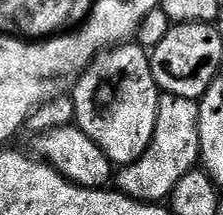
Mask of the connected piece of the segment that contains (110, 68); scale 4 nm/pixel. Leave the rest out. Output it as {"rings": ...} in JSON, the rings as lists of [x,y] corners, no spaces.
{"rings":[[[126,42],[110,47],[108,50],[102,51],[100,54],[93,57],[92,63],[76,77],[77,85],[71,91],[71,99],[75,106],[75,124],[76,127],[83,130],[83,134],[87,134],[87,138],[91,138],[91,142],[95,142],[95,146],[99,146],[99,150],[103,150],[103,154],[108,158],[109,163],[114,166],[124,166],[138,159],[145,152],[146,146],[149,145],[151,138],[155,132],[155,122],[157,121],[157,111],[159,110],[159,102],[161,101],[162,93],[159,91],[153,71],[151,70],[151,62],[149,61],[150,53],[142,48],[136,42]]]}

